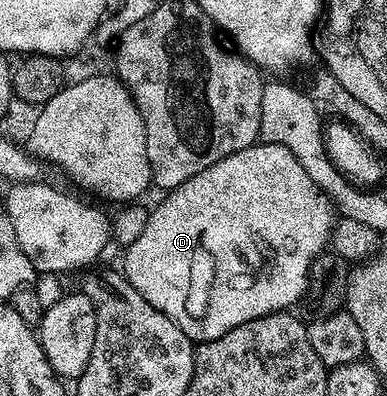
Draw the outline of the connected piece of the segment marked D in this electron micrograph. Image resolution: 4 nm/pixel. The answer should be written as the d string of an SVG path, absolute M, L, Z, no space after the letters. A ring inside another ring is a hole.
M263 141L240 152L232 152L232 156L224 156L224 160L216 160L216 164L204 168L204 172L196 172L192 180L184 180L184 184L169 191L163 198L166 199L158 207L150 210L148 224L144 224L144 232L140 232L140 236L132 240L130 246L125 247L126 259L123 260L122 266L120 265L120 270L125 274L128 284L132 284L132 288L136 288L136 292L140 292L140 296L144 296L148 304L152 304L152 308L164 312L164 316L168 316L168 320L175 322L195 344L216 340L224 336L224 332L232 332L232 328L240 328L240 324L248 324L248 320L256 320L260 316L268 316L281 310L289 311L297 307L306 295L312 264L317 260L318 255L331 245L331 234L336 221L333 202L319 186L312 184L312 176L304 172L300 160L296 160L296 156L288 152L288 148L278 143Z

